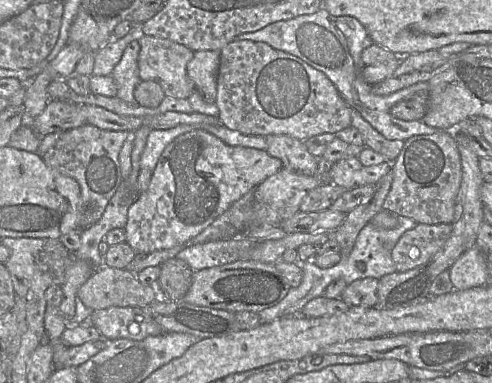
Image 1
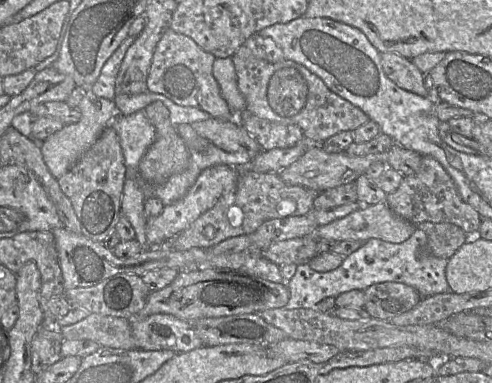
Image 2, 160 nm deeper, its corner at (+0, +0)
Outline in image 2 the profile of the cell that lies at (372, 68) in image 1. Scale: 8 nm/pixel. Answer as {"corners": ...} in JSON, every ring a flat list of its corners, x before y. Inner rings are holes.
{"corners":[[380,53,381,65,386,76,400,88,428,98,423,73,407,58,396,53]]}

